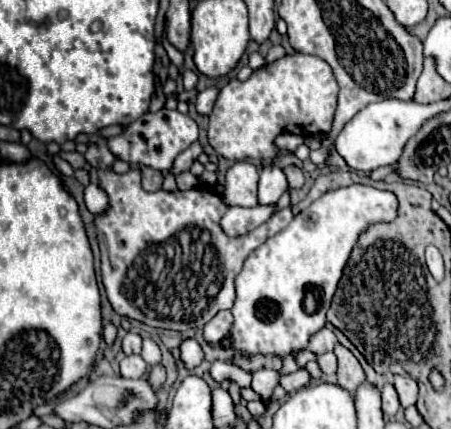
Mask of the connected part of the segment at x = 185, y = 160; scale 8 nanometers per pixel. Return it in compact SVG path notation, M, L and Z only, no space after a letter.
M193 142L185 152L181 152L181 154L175 158L173 168L171 168L171 174L173 174L173 176L177 176L177 174L181 174L181 172L189 170L189 166L193 164L193 160L197 160L197 156L199 156L201 152L203 152L203 150L201 150L199 142Z

